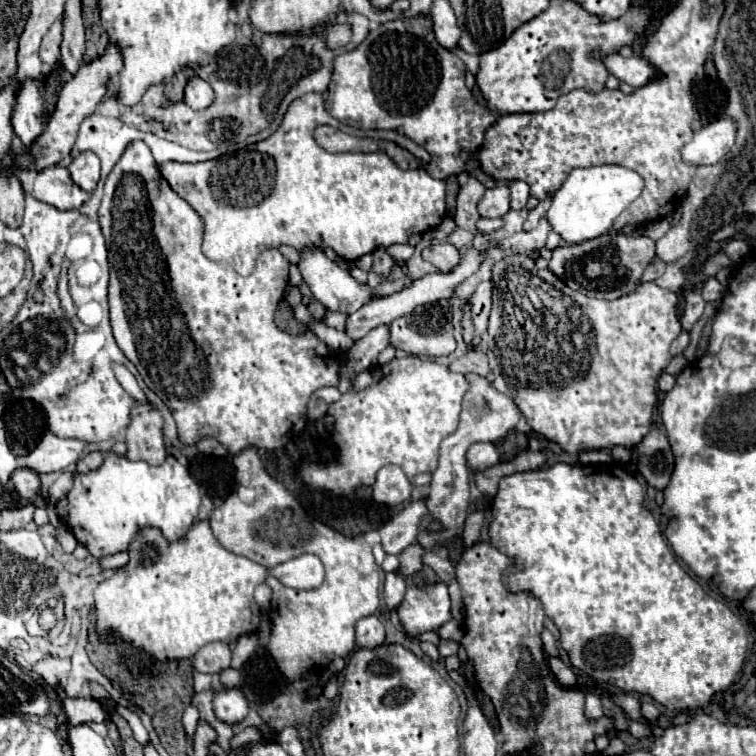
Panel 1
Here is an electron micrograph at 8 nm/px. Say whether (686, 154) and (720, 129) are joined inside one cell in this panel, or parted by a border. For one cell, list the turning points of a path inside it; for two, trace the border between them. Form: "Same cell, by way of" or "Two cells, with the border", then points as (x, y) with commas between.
Same cell, by way of (705, 136)

